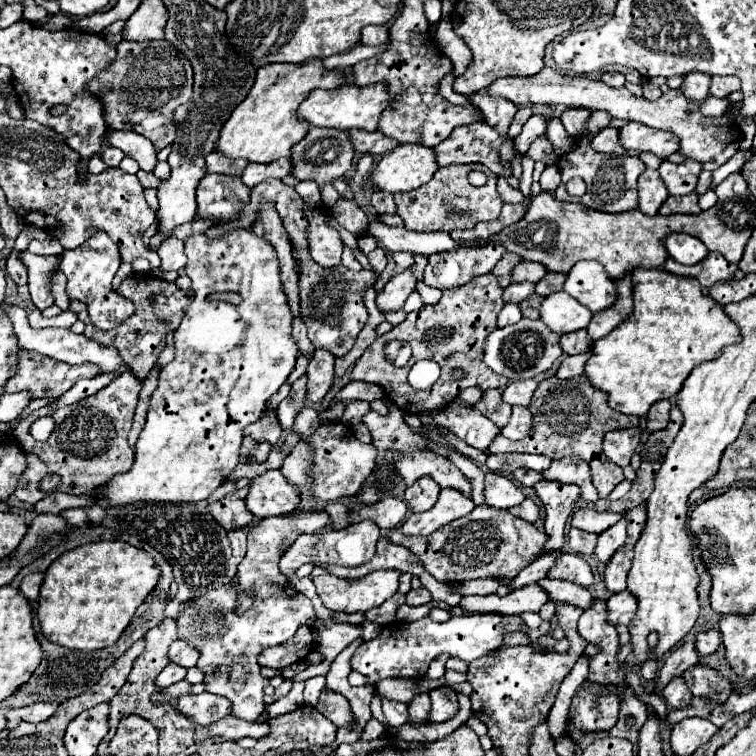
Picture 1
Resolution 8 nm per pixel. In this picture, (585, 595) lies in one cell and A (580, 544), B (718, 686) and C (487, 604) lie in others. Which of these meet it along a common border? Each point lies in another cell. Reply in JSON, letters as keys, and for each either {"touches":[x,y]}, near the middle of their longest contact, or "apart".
{"A":"apart","B":"apart","C":{"touches":[545,590]}}

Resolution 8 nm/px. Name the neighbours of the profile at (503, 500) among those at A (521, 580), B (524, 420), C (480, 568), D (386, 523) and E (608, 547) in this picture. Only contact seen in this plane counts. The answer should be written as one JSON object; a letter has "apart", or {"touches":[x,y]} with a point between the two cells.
{"A":"apart","B":"apart","C":{"touches":[496,507]},"D":"apart","E":"apart"}

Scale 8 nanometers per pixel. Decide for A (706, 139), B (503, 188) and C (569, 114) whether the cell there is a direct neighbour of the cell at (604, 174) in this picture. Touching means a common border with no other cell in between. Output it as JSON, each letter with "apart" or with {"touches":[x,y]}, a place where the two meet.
{"A":{"touches":[602,110]},"B":"apart","C":{"touches":[584,125]}}

